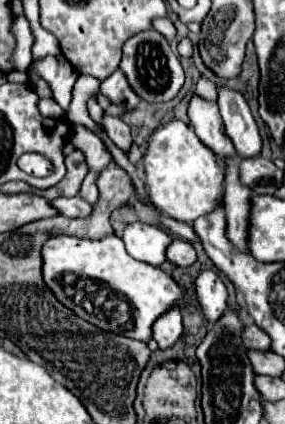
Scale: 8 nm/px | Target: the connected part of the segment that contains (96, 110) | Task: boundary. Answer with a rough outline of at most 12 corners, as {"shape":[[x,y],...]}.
{"shape":[[93,93],[87,101],[89,115],[93,121],[101,121],[103,109],[97,103],[97,95]]}

